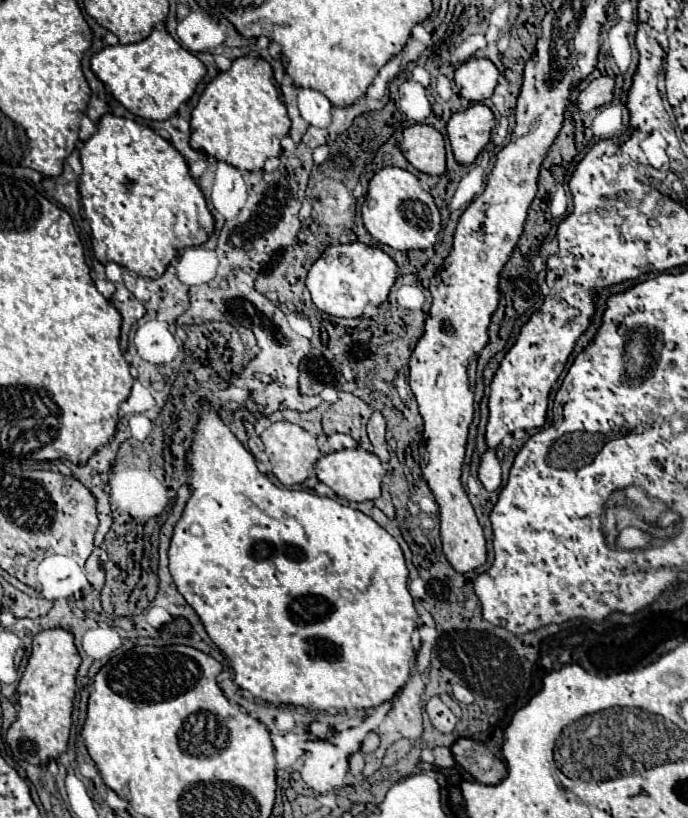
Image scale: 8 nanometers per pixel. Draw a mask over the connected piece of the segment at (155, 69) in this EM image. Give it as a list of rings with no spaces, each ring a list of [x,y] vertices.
[[[154,28],[152,34],[140,42],[106,46],[98,54],[94,54],[92,72],[134,116],[146,120],[168,120],[178,112],[180,104],[184,104],[194,94],[198,82],[206,74],[206,68],[164,28]]]

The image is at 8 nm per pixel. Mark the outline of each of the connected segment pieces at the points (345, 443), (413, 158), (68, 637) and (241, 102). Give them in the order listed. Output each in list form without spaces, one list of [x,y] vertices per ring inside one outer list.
[[[334,434],[334,436],[328,436],[322,444],[320,444],[320,452],[322,454],[330,454],[330,452],[336,452],[336,450],[342,450],[342,448],[356,448],[358,442],[346,434]]]
[[[412,124],[402,132],[402,154],[408,162],[430,176],[446,172],[446,148],[442,134],[428,124]]]
[[[54,628],[34,636],[34,648],[28,658],[26,670],[18,682],[18,714],[16,722],[6,732],[6,744],[14,760],[24,760],[34,766],[46,766],[50,760],[58,760],[68,750],[68,734],[72,724],[72,700],[74,678],[82,658],[74,646],[74,638],[68,630]]]
[[[250,56],[236,58],[228,72],[220,72],[204,88],[196,108],[192,110],[190,128],[192,128],[190,146],[194,150],[202,148],[200,152],[204,152],[206,156],[228,162],[234,168],[262,170],[262,166],[268,158],[278,158],[280,156],[280,140],[290,130],[290,118],[288,118],[286,104],[284,104],[280,92],[272,84],[272,66],[264,58],[250,58]]]

